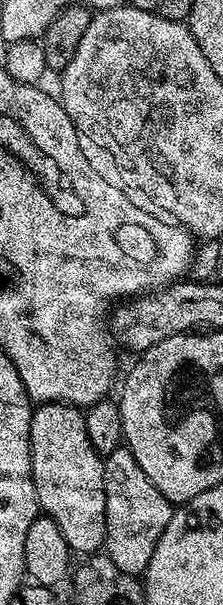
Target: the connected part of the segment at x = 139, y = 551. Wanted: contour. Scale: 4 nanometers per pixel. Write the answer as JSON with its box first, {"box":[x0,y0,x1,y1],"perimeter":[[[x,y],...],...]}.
{"box":[103,447,175,575],"perimeter":[[[127,447],[104,454],[103,487],[105,488],[105,544],[104,552],[119,567],[119,571],[134,575],[144,574],[147,563],[159,543],[159,535],[171,523],[175,508],[173,502],[166,499],[143,475],[143,467],[135,463],[135,455]]]}

